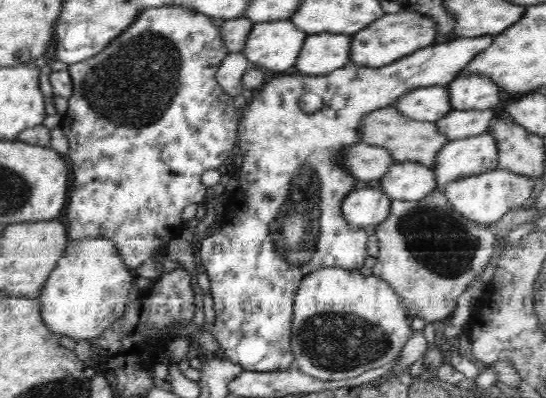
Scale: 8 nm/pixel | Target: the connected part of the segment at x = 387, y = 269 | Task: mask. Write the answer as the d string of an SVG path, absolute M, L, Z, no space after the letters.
M443 191L431 192L421 200L392 201L390 216L373 227L379 246L379 256L372 268L373 275L385 280L395 293L403 297L404 307L412 319L423 318L427 323L436 323L452 316L457 308L457 298L489 264L493 256L495 231L490 226L469 221L456 212Z

